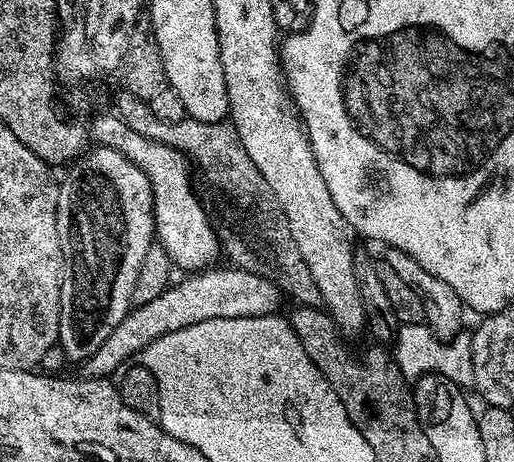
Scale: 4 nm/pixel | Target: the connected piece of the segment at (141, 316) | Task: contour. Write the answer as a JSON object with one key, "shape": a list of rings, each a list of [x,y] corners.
{"shape":[[[210,266],[205,270],[185,275],[188,276],[185,280],[176,280],[164,293],[159,294],[158,298],[151,299],[145,305],[133,307],[128,316],[122,318],[118,326],[114,326],[110,338],[106,338],[106,342],[102,342],[98,350],[94,350],[90,359],[83,361],[83,375],[88,378],[111,377],[111,372],[119,373],[133,357],[143,352],[158,338],[162,338],[168,332],[194,326],[198,322],[214,318],[270,316],[281,311],[282,293],[280,287],[272,280],[235,266],[220,267]]]}

